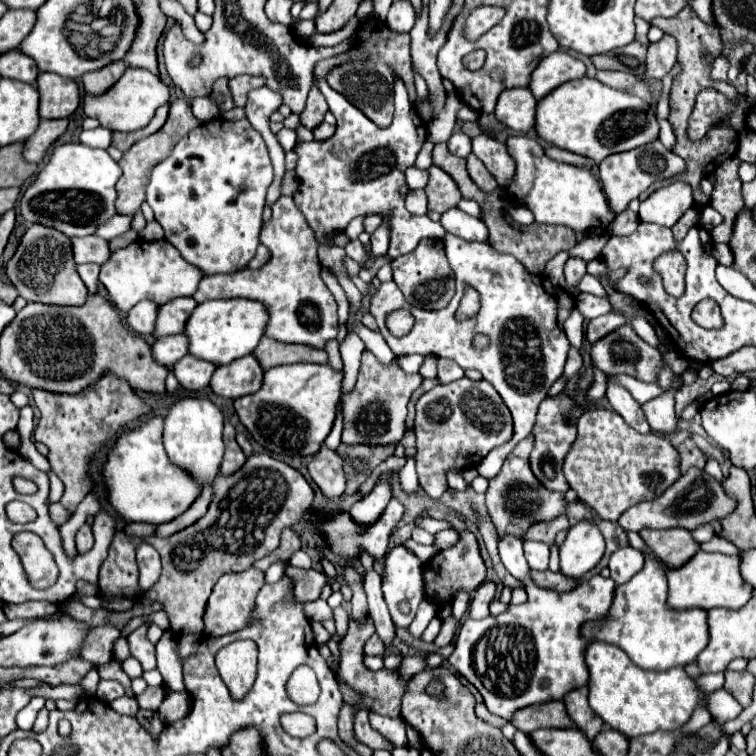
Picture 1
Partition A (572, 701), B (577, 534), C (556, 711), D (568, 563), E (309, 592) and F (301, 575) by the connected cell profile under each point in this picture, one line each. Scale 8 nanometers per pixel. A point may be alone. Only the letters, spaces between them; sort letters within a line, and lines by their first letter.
A
B D
C
E F

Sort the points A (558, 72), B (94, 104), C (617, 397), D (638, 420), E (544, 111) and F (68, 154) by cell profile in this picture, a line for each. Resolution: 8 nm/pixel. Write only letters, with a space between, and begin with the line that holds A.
A
B
C D
E
F

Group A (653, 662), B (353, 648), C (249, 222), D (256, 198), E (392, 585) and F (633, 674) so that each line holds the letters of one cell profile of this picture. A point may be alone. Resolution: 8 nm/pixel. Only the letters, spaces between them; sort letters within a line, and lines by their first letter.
A
B
C D
E
F

